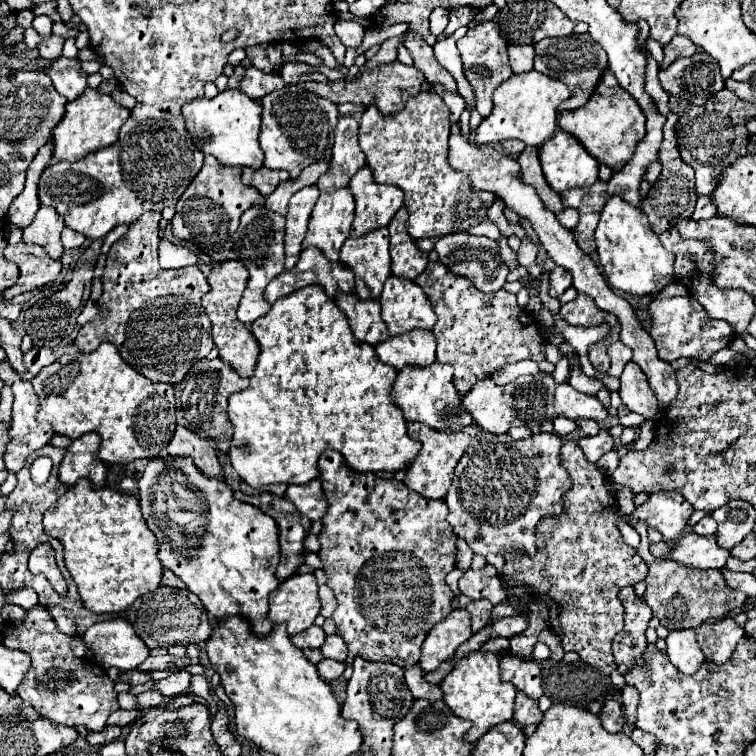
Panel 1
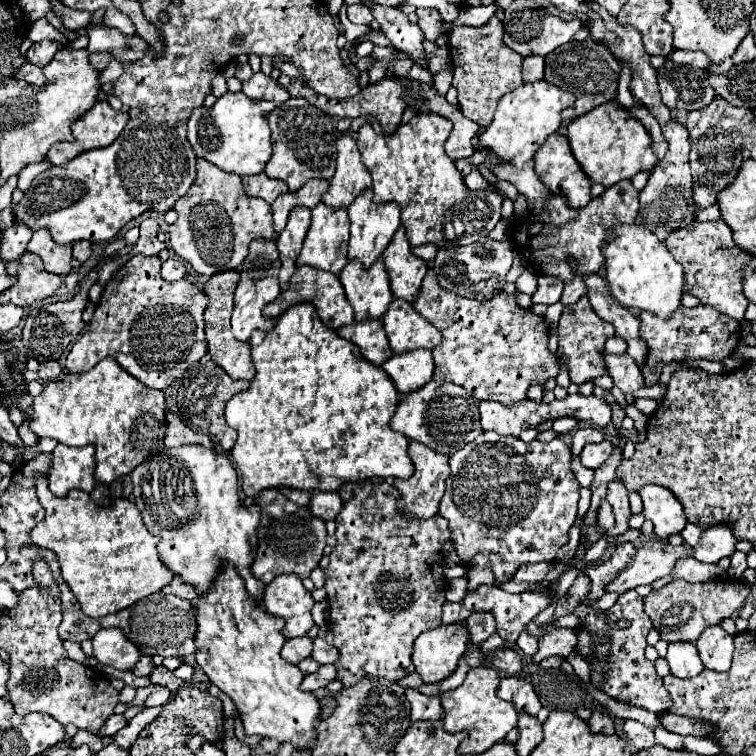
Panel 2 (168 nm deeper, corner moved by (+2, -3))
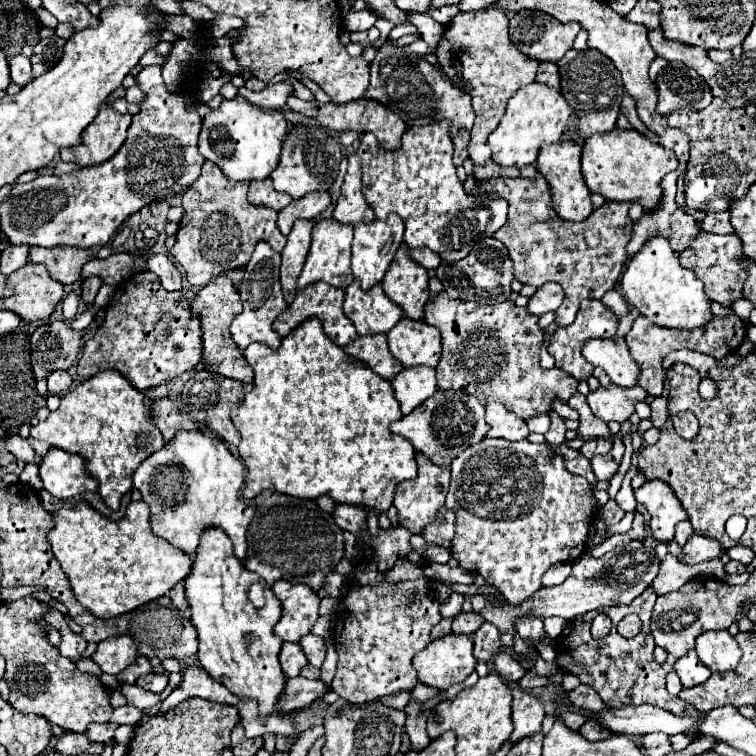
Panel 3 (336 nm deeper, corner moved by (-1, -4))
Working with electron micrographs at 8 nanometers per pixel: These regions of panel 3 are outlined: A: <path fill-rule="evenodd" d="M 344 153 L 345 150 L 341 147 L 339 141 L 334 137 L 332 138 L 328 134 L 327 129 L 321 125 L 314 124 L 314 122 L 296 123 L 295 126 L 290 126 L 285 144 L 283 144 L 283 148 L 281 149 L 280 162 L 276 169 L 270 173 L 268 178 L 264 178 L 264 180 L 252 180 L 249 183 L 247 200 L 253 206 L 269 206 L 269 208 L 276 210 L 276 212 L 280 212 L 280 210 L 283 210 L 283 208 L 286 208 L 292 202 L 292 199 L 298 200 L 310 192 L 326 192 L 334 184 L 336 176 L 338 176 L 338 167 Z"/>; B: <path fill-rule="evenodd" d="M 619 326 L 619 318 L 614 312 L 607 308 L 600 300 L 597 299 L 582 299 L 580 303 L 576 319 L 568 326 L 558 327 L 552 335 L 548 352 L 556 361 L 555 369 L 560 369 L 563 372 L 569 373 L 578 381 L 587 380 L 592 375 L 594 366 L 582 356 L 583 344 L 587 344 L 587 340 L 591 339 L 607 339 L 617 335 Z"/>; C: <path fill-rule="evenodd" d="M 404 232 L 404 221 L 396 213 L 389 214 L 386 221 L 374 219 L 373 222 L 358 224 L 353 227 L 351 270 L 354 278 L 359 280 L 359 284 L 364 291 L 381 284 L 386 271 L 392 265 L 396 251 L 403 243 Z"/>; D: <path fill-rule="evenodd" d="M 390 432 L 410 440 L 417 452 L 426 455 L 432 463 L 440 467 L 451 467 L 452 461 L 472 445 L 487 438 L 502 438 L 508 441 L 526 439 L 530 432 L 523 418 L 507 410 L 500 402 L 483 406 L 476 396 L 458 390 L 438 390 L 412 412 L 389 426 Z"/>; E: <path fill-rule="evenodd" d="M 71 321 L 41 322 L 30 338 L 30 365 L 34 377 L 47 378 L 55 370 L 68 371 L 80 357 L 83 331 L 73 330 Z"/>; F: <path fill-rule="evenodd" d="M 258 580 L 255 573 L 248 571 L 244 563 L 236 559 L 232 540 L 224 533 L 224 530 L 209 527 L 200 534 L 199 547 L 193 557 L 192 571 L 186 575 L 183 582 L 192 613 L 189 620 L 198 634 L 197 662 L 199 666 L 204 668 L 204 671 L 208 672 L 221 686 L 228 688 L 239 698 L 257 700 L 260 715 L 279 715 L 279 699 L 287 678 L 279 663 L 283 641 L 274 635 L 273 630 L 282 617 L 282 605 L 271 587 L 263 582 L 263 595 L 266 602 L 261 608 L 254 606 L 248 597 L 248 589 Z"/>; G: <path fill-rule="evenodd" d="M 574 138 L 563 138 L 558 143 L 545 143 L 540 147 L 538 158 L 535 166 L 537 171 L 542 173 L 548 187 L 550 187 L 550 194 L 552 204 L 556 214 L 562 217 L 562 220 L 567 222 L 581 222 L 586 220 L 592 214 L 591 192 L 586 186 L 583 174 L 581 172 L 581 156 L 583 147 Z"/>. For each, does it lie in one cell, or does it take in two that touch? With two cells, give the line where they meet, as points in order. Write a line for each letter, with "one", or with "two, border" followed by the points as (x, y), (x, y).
A: two, border (269, 176), (275, 189), (288, 193), (293, 198)
B: one
C: one
D: two, border (485, 406), (484, 419), (488, 424), (487, 436)
E: one
F: one
G: one

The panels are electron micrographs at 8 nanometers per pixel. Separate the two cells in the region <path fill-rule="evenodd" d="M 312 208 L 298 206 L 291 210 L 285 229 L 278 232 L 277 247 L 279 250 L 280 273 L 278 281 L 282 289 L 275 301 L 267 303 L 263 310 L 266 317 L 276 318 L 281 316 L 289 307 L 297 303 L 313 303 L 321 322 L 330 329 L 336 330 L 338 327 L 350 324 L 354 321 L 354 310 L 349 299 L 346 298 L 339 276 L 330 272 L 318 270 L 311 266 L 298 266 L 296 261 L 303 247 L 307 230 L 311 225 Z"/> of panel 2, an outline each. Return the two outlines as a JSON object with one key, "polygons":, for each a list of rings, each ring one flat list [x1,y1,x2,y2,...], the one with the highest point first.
{"polygons":[[[295,207,289,214,285,229,278,232,277,247,280,260,278,281,282,290,287,290,291,276,298,267,296,261,311,225,311,217,312,208]],[[311,266,296,267,296,271,291,276,287,290,282,290,275,301,267,303,263,313,266,317,276,318,281,316,281,313,284,313,289,307,301,302,313,303,321,322,325,323,330,329,336,330,338,327,354,321,353,306,345,296,339,276]]]}

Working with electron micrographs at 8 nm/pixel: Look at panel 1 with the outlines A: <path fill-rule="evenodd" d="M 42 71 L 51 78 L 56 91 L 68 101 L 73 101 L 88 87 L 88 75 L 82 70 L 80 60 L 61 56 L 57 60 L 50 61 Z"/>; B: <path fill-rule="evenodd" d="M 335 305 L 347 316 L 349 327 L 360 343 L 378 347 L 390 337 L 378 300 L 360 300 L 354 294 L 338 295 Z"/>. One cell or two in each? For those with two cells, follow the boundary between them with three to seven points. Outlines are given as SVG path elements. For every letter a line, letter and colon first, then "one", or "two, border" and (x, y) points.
A: one
B: one

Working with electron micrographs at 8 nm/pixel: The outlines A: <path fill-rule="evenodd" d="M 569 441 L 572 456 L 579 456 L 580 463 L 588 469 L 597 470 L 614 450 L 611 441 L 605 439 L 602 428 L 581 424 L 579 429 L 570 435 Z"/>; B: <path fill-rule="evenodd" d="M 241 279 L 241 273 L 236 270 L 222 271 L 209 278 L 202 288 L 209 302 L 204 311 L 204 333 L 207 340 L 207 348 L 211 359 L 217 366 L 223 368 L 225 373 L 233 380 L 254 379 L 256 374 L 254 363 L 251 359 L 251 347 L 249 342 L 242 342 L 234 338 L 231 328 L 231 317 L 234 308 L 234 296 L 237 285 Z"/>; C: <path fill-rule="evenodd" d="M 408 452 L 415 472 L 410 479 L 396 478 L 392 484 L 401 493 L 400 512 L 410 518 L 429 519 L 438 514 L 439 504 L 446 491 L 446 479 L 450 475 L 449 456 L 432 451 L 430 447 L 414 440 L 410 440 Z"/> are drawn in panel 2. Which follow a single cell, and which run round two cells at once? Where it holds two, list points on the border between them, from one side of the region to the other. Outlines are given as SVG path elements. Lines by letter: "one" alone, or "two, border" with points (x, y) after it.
A: two, border (605, 439), (599, 442), (588, 443), (580, 451), (579, 455)
B: one
C: one

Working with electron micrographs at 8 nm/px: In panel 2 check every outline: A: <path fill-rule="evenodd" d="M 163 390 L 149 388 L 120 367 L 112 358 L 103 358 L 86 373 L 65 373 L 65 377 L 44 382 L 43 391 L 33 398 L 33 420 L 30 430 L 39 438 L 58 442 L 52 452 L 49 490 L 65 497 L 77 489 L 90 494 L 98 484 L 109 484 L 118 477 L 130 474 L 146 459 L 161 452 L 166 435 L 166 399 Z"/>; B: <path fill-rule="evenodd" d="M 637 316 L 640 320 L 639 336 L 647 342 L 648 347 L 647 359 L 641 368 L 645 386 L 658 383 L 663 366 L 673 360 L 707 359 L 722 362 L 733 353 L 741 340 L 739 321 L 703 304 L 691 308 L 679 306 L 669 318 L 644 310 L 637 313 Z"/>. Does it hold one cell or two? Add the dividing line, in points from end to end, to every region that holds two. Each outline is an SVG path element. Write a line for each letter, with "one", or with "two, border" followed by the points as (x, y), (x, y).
A: two, border (58, 444), (80, 446), (90, 443), (94, 447), (95, 465), (93, 474), (97, 484)
B: one

